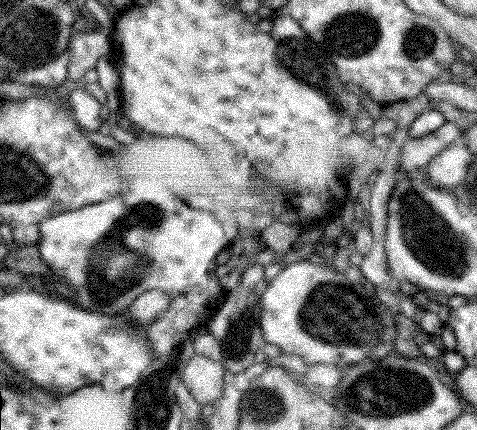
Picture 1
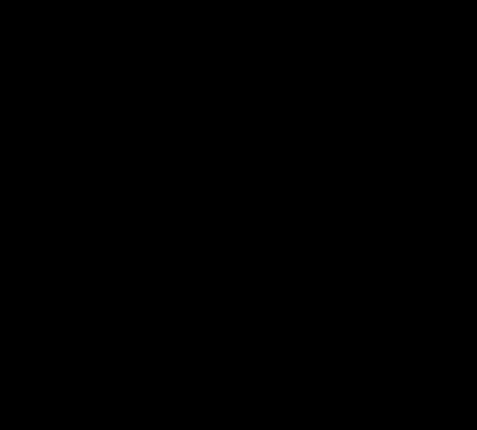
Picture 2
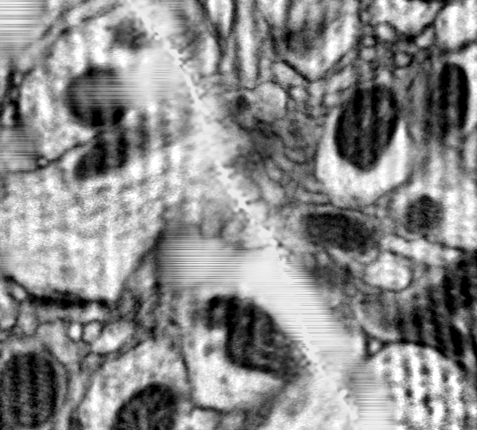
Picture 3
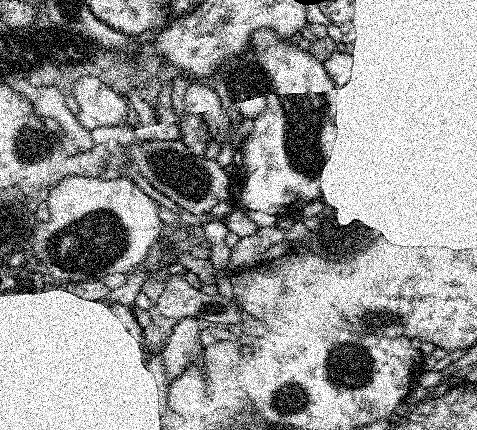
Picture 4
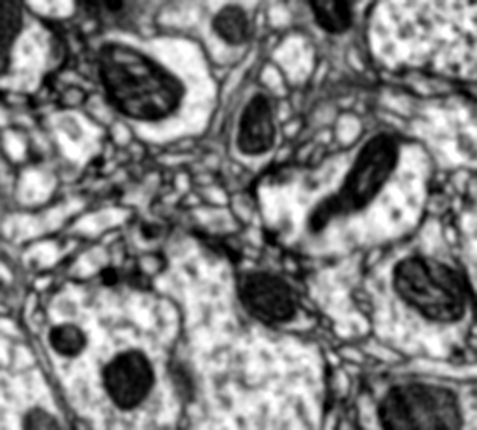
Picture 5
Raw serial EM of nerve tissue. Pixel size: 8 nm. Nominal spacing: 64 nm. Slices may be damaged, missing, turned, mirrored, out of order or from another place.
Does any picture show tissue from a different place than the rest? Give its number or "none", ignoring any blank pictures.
none

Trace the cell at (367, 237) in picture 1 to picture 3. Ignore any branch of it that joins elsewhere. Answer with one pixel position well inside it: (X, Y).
(301, 96)

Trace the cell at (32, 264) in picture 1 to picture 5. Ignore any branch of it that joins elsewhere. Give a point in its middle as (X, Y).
(439, 202)

